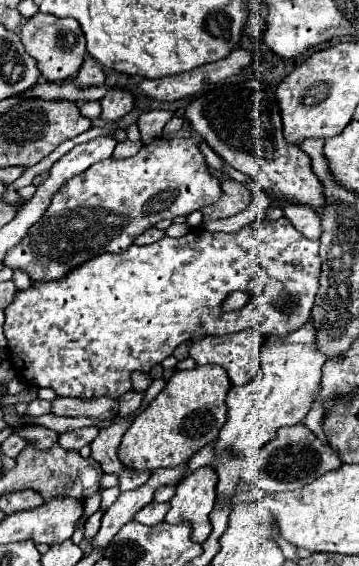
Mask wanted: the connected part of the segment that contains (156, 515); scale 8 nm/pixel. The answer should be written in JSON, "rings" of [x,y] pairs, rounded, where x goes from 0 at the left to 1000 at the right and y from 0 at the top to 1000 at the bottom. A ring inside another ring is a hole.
{"rings":[[[421,887],[421,890],[409,890],[398,901],[387,901],[376,908],[376,919],[393,922],[393,926],[404,926],[404,929],[437,929],[437,926],[454,922],[465,901],[471,901],[471,887],[460,887],[460,890]]]}

